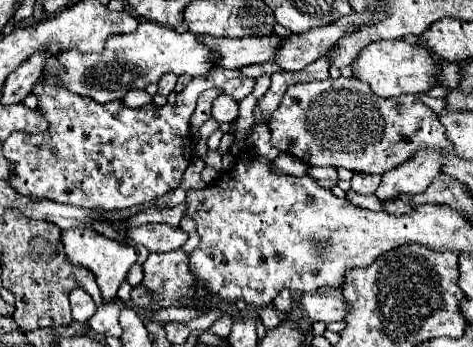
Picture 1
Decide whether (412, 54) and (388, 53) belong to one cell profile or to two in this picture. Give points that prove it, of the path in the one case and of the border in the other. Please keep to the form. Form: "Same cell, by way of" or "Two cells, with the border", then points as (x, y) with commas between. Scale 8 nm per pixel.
Same cell, by way of (400, 52)

